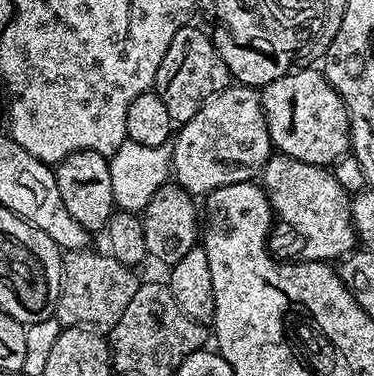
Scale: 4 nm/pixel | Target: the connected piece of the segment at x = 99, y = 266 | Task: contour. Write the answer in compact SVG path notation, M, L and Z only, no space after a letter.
M93 248L72 249L62 254L62 282L54 316L63 327L81 325L99 331L109 330L124 315L132 295L136 295L140 278L129 265L118 262L105 252L93 253Z

